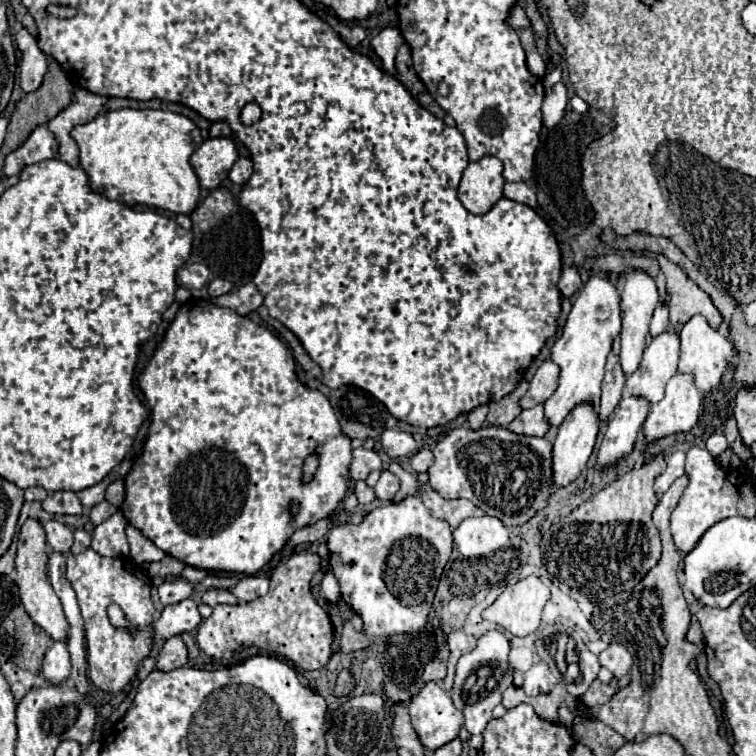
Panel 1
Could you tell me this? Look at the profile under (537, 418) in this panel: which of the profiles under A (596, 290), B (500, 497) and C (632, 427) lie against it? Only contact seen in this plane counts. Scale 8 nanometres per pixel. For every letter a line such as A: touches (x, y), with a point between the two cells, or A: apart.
A: touches (547, 418)
B: touches (525, 434)
C: apart

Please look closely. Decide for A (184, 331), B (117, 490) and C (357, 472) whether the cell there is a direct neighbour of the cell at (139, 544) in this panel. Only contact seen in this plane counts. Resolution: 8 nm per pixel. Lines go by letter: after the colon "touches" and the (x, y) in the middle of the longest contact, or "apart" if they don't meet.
A: touches (147, 537)
B: apart
C: apart

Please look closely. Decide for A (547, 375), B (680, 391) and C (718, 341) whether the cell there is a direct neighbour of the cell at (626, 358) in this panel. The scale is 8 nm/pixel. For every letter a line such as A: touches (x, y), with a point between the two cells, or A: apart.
A: apart
B: apart
C: apart

